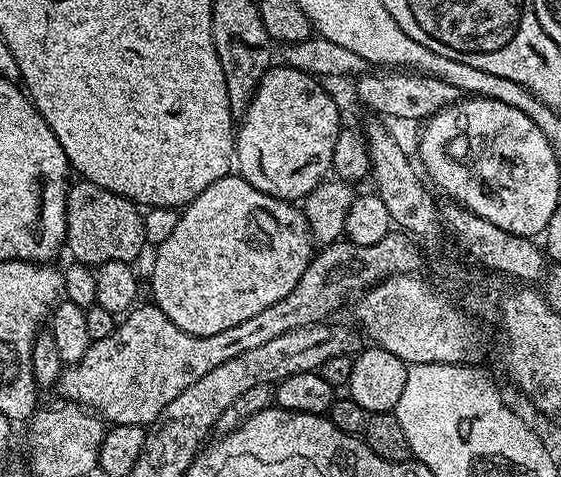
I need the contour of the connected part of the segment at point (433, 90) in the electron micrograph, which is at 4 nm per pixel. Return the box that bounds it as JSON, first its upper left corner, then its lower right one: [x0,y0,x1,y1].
[355,70,463,122]

